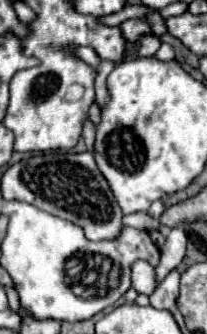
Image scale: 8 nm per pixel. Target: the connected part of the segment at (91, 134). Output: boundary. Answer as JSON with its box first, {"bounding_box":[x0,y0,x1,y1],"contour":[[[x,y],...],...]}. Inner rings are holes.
{"bounding_box":[83,118,95,154],"contour":[[[87,118],[87,122],[85,122],[85,126],[83,126],[83,140],[85,140],[85,144],[87,144],[87,152],[91,152],[93,154],[93,146],[95,146],[95,126],[91,124],[91,120]]]}

